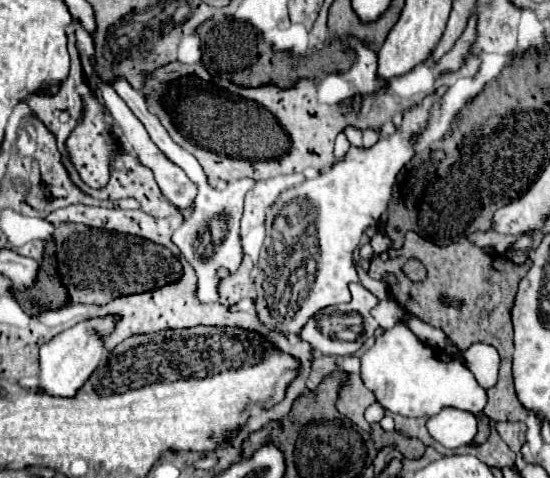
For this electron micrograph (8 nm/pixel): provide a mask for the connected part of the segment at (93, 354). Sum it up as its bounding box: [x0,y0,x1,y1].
[39,315,121,397]

